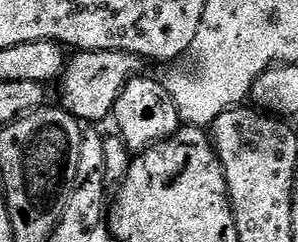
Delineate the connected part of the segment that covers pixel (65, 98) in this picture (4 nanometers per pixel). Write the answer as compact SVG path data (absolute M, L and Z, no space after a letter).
M88 49L78 51L67 60L61 74L62 85L61 108L70 113L80 123L98 123L111 116L114 104L124 88L133 77L143 72L143 58L135 57L132 53L120 51L96 51Z

